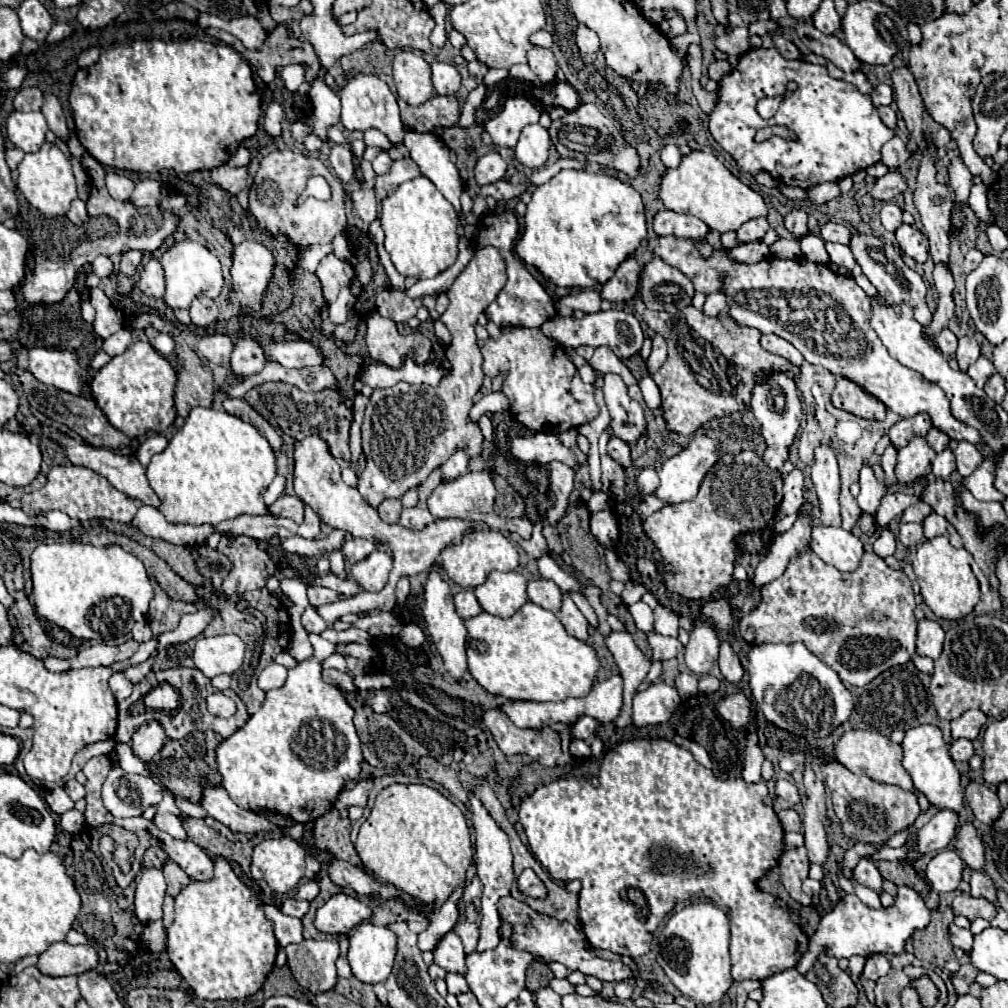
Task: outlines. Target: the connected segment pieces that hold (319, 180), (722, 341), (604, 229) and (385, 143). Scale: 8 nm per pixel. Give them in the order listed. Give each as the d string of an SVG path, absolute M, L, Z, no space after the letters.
M312 176L308 180L308 186L306 186L302 198L298 200L298 204L302 204L306 198L312 198L312 196L318 200L330 200L330 186L322 176Z
M634 298L624 304L624 308L630 308L642 316L642 320L660 336L664 336L668 344L668 360L662 364L662 368L652 376L658 384L662 398L664 398L664 418L668 424L668 430L676 434L690 436L694 434L706 420L714 416L728 416L734 412L742 412L750 404L750 390L754 386L754 376L764 370L792 370L798 372L796 366L786 362L786 358L766 352L760 346L760 332L748 326L740 326L732 316L706 316L702 310L696 310L694 306L688 306L686 310L680 310L678 314L668 312L654 312L644 306L640 298Z
M562 170L550 182L532 192L524 216L524 234L516 244L516 254L536 266L550 282L564 288L596 288L606 284L616 268L634 254L642 240L646 240L646 210L640 194L630 186L608 174L586 170Z
M374 128L364 132L364 144L366 144L366 146L380 148L380 150L386 150L386 152L394 146L394 144L392 144L384 134L382 134L382 132L378 132L378 130L374 130Z

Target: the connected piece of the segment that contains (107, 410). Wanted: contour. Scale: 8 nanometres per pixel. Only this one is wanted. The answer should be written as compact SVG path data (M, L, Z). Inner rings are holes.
M146 340L130 344L124 354L114 356L104 368L100 368L90 382L98 408L106 414L108 422L116 430L124 432L130 438L142 438L150 432L162 434L174 422L174 386L176 370Z

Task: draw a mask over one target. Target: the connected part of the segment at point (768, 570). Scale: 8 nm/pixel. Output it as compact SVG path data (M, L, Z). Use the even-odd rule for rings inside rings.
M798 518L788 532L778 534L774 538L768 554L756 568L754 576L756 586L762 586L782 576L792 556L810 550L810 528L812 528L810 518Z

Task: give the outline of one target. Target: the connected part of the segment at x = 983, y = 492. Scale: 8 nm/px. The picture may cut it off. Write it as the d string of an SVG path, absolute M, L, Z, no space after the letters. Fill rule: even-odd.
M984 460L982 466L974 470L974 474L962 478L962 484L974 494L974 498L986 502L1002 501L1005 496L1002 496L998 490L994 490L992 482L994 482L994 462L990 460Z

